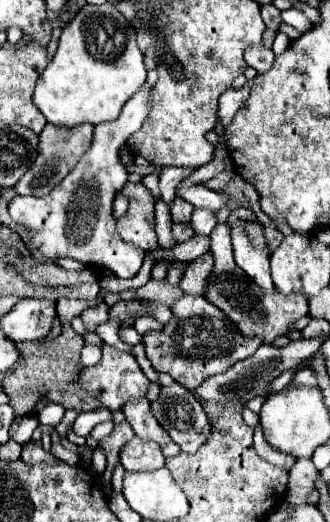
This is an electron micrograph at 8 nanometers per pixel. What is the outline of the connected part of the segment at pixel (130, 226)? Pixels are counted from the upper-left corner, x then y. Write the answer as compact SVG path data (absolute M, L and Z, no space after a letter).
M127 182L125 188L121 188L121 194L129 198L129 210L117 220L117 234L145 252L157 250L155 196L141 182Z

